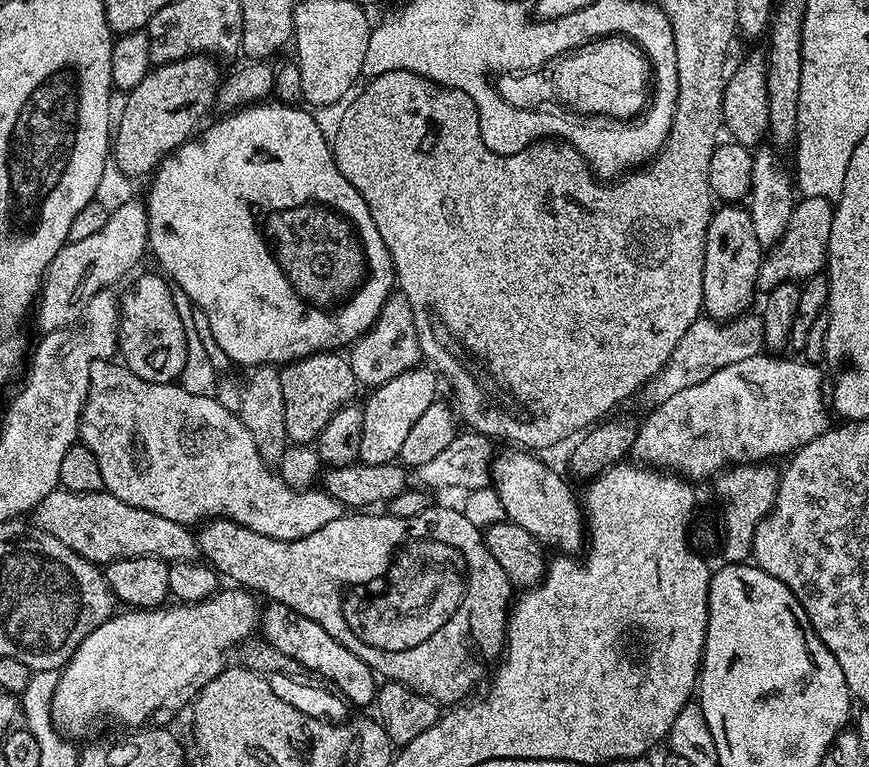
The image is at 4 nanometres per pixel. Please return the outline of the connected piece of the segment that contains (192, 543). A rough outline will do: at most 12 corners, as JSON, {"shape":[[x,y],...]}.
{"shape":[[105,491],[51,492],[30,520],[97,566],[199,561],[197,533]]}

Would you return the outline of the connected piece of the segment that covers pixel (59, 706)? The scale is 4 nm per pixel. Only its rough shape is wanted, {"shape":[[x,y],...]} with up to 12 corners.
{"shape":[[239,586],[120,610],[60,672],[68,738],[168,726],[258,628]]}

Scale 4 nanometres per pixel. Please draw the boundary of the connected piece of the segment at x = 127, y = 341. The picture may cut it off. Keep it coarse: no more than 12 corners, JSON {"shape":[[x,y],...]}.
{"shape":[[163,275],[120,300],[119,355],[146,382],[179,381],[186,330]]}

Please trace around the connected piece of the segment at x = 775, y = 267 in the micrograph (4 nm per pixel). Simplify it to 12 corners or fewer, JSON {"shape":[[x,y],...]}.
{"shape":[[804,196],[763,253],[757,289],[805,282],[828,263],[833,201]]}

